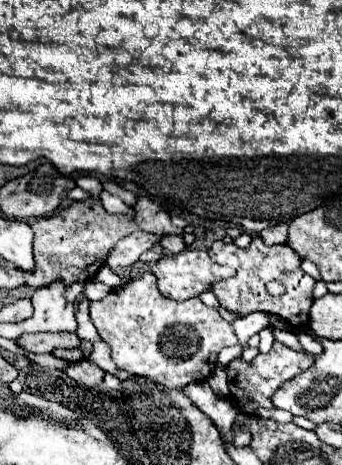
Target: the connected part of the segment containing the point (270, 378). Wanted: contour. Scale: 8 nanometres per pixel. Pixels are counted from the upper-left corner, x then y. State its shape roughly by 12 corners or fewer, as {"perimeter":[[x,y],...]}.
{"perimeter":[[274,342],[252,362],[226,366],[240,412],[272,408],[280,384],[312,364],[302,352]]}

